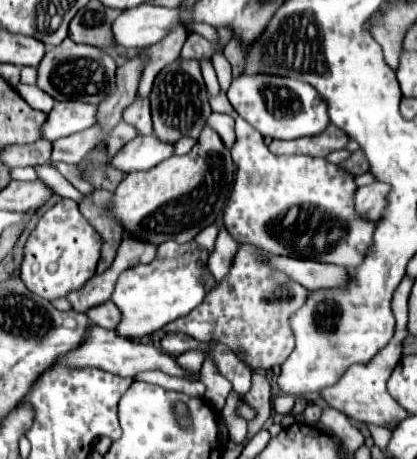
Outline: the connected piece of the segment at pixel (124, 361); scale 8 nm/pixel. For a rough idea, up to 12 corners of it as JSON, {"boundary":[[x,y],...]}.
{"boundary":[[101,327],[59,361],[135,379],[191,377],[173,355]]}

